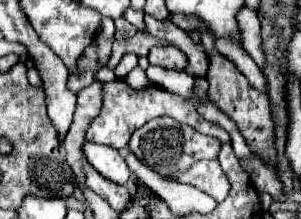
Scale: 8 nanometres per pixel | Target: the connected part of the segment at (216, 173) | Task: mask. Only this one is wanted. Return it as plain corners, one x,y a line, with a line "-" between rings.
216,159
194,163
186,173
180,173
176,179
182,183
196,185
198,189
212,195
216,201
224,201
230,193
230,181

